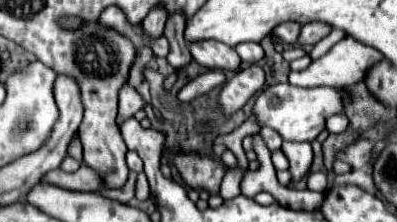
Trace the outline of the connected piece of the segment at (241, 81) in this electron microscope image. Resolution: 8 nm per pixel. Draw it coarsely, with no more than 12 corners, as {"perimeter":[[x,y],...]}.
{"perimeter":[[259,65],[237,71],[221,89],[219,103],[229,117],[251,95],[265,77]]}

